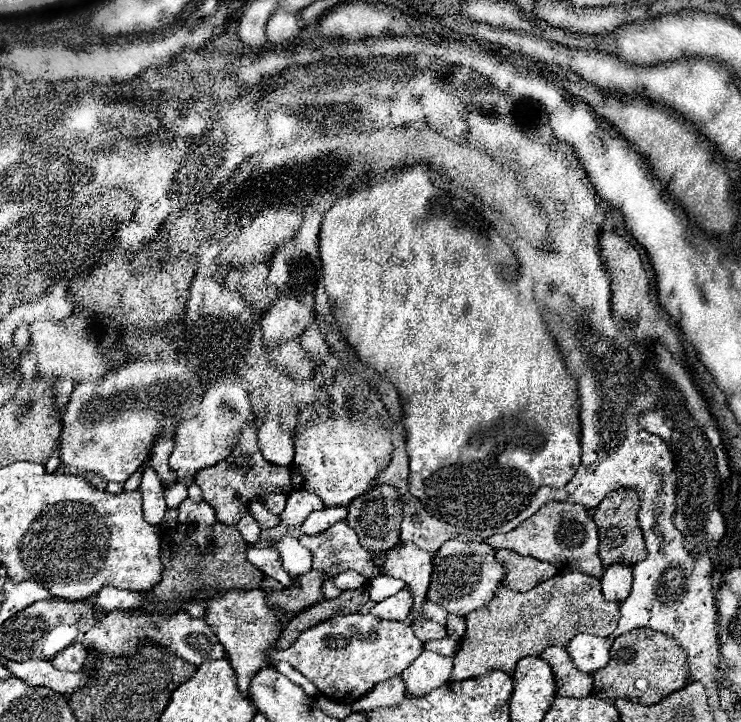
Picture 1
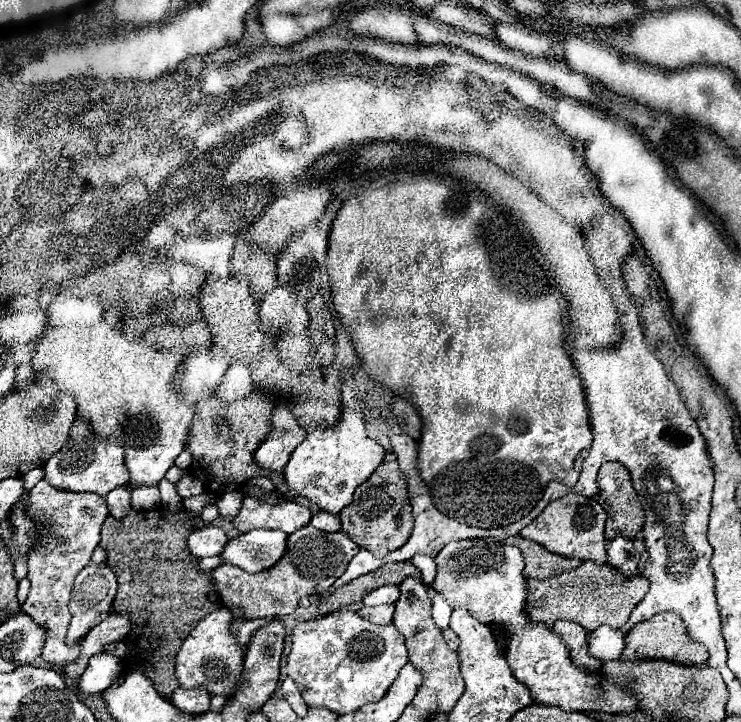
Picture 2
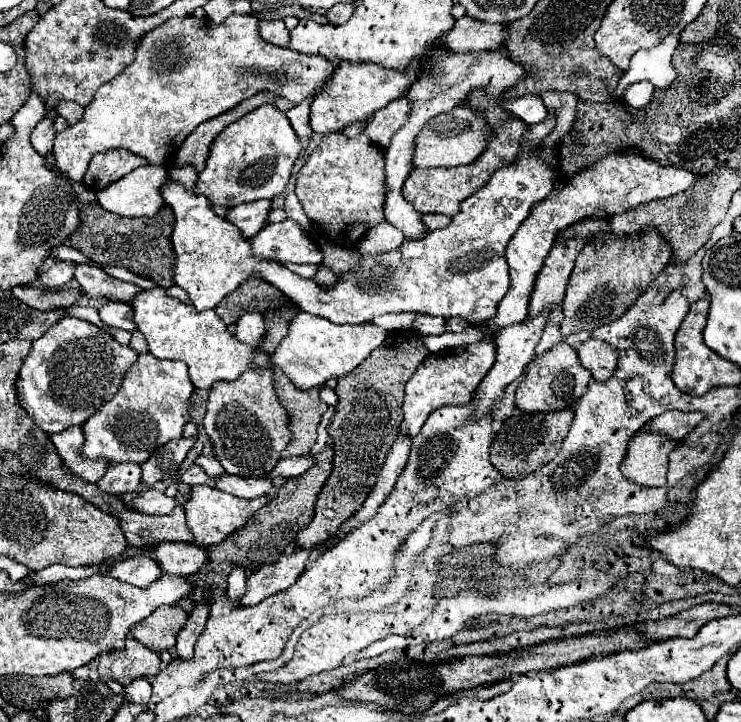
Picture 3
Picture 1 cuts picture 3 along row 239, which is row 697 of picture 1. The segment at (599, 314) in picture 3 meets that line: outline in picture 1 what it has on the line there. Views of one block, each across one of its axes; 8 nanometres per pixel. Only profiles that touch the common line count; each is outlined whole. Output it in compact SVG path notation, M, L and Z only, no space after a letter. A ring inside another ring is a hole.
M636 628L618 636L612 642L610 662L594 672L594 688L592 696L602 696L602 700L616 702L618 698L654 704L664 696L684 688L688 684L688 662L682 646L662 632L650 628Z

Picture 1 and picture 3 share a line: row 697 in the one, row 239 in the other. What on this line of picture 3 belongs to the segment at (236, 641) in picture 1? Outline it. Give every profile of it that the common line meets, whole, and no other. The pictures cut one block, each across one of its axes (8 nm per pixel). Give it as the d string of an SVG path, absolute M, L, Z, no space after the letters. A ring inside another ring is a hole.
M258 200L252 204L240 204L228 210L226 218L242 232L246 240L250 240L262 226L266 226L268 212L270 212L272 200Z

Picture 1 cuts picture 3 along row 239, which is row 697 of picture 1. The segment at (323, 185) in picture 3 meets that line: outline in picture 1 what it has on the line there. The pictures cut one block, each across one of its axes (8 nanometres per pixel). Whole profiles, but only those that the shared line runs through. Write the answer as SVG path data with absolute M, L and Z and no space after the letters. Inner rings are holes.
M346 614L324 620L302 632L286 650L270 650L270 662L288 662L330 700L356 702L378 682L402 674L422 652L422 642L414 636L410 624L382 620L372 614Z

